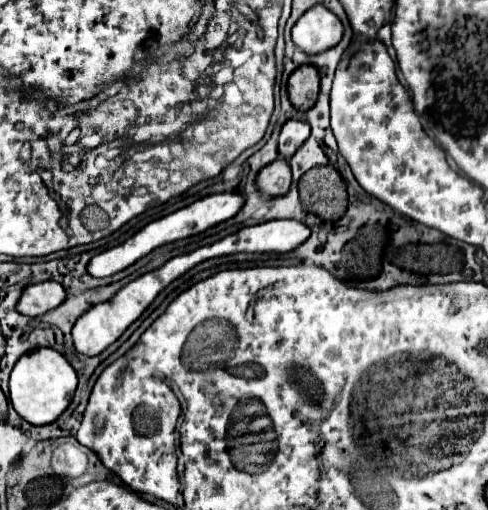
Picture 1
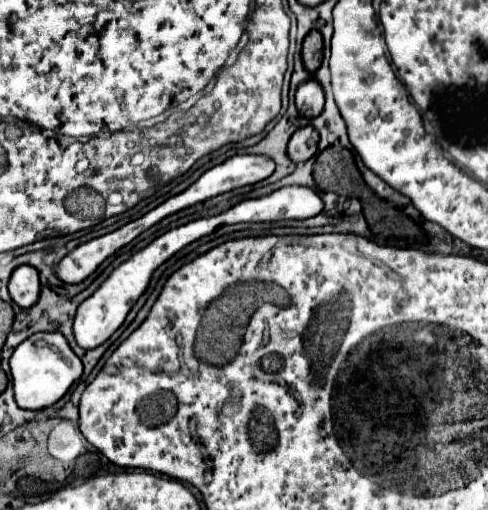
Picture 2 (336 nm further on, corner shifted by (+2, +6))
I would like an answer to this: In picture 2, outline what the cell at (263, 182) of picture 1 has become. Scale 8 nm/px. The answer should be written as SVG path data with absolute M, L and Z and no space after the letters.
M311 126L299 128L291 140L289 140L289 148L287 148L287 156L299 164L299 162L307 162L315 152L317 152L317 144L319 144L319 134L313 130Z

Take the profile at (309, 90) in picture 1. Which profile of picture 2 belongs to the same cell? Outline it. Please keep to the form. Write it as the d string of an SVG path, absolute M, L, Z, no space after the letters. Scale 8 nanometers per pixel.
M311 30L305 40L303 40L303 50L301 50L303 66L307 72L315 72L321 66L323 60L323 38L317 30Z

